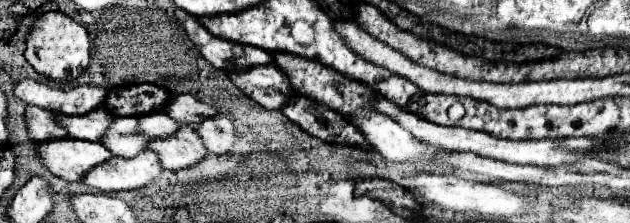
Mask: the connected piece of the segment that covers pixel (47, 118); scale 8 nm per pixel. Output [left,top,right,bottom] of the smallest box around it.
[26,107,68,141]

